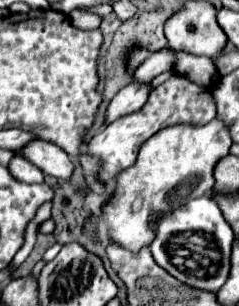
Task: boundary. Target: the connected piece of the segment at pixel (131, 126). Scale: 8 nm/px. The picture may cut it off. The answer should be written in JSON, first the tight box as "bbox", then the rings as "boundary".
{"bbox":[87,76,215,182],"boundary":[[[171,76],[169,80],[165,80],[161,86],[157,86],[149,94],[149,100],[145,102],[141,110],[111,122],[103,132],[93,136],[87,144],[87,150],[89,154],[101,158],[101,182],[109,182],[119,172],[135,164],[139,146],[147,138],[151,138],[155,132],[167,126],[173,126],[173,124],[197,124],[199,126],[199,124],[211,122],[213,118],[215,118],[215,102],[213,102],[209,88],[197,86],[185,76]]]}

